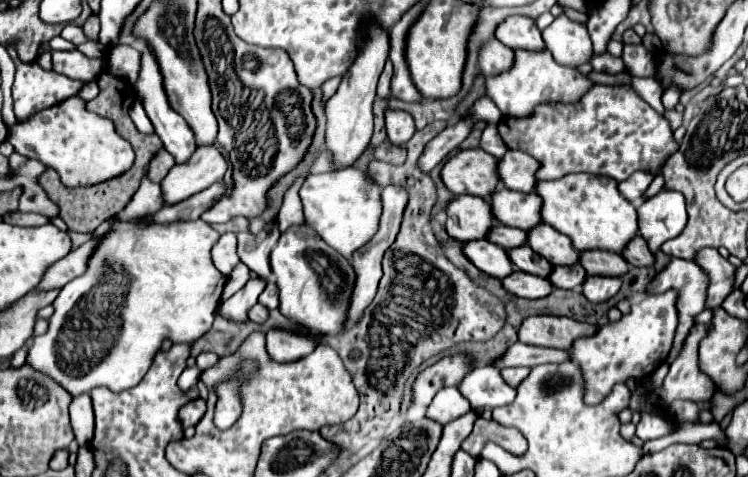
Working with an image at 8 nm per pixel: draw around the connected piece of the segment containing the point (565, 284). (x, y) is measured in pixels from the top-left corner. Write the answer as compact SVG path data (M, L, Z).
M576 264L576 266L552 266L552 272L548 276L548 280L564 290L572 290L576 286L580 286L586 278L586 270Z

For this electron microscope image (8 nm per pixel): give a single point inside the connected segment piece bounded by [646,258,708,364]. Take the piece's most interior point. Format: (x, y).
(686, 277)

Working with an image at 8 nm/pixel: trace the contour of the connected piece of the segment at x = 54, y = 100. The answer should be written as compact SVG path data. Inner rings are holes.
M8 48L10 56L16 62L16 80L12 86L14 96L14 112L18 120L26 120L38 110L60 104L62 100L76 96L76 92L84 86L84 82L66 78L54 70L42 70L36 62L24 64L18 60L16 50Z

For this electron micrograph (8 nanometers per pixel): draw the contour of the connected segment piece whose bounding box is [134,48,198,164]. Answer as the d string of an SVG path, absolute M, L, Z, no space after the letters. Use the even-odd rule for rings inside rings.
M148 48L142 52L142 70L140 70L140 78L138 78L138 82L134 84L134 88L136 88L138 94L142 96L142 100L144 100L144 110L146 110L146 114L148 114L148 118L152 120L156 134L158 134L160 140L164 142L164 148L174 156L176 164L184 164L184 162L194 154L194 150L196 150L198 144L196 144L194 132L192 132L192 128L186 124L186 120L170 108L168 98L166 98L166 92L164 92L164 86L162 86L162 74L160 74L158 62L156 62L154 54L152 54Z

